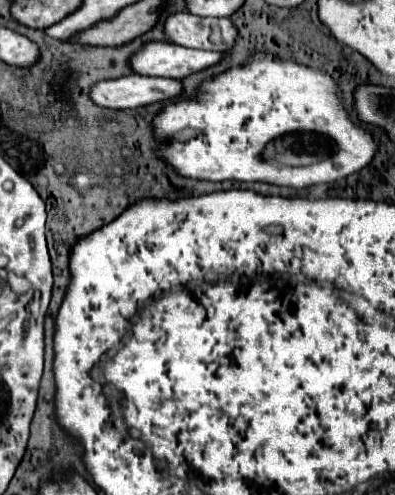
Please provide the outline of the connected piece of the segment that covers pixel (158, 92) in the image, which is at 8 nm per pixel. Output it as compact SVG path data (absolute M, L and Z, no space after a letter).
M127 75L111 81L101 81L91 89L91 99L97 105L113 109L145 107L159 101L171 101L181 95L183 81L145 75Z

